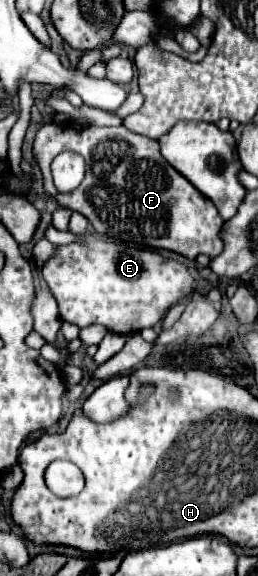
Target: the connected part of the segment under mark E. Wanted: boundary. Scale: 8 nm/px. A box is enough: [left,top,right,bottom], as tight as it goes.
[42,213,198,335]

